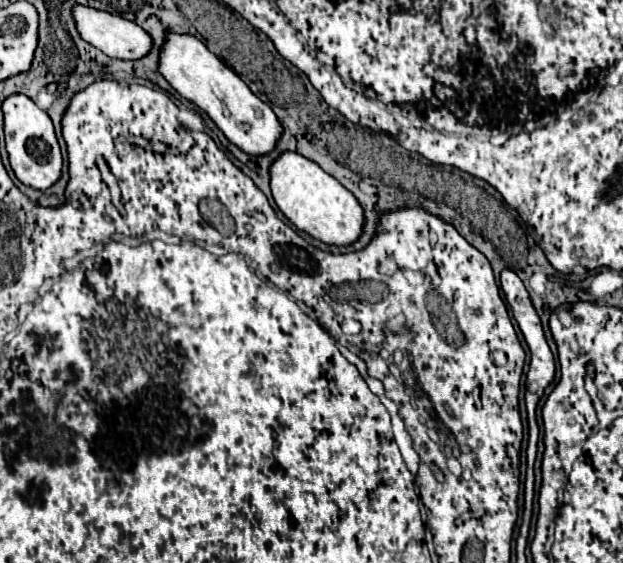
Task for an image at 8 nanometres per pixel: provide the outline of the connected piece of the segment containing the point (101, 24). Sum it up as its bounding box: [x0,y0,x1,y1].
[72,3,152,59]

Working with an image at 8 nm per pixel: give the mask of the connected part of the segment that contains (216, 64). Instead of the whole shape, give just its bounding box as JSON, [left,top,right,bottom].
[158,31,282,155]

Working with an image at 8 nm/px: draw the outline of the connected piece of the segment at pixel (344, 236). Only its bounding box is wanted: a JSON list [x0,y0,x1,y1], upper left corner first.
[270,151,364,245]

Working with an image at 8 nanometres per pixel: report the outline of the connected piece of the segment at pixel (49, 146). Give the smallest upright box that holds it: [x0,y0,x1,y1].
[2,93,62,189]

